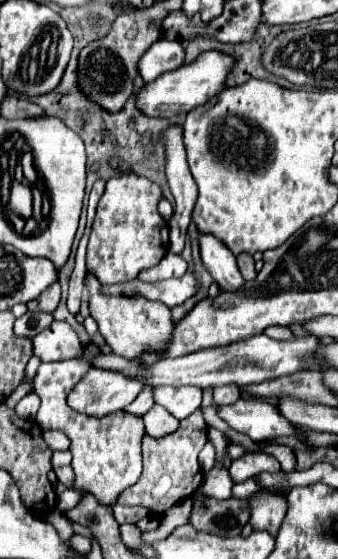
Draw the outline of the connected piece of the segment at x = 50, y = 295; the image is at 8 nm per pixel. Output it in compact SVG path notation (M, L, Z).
M55 282L39 298L31 300L27 304L27 308L29 308L29 312L49 312L51 314L59 306L59 298L61 298L61 286L59 286L59 282Z

